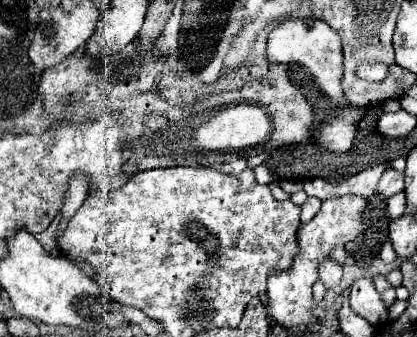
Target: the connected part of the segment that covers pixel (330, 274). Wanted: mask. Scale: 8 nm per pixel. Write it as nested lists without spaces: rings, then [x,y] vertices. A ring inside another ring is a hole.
[[[328,257],[328,259],[324,259],[324,261],[320,263],[318,273],[320,273],[320,279],[324,281],[324,285],[326,285],[328,289],[332,289],[334,285],[340,283],[340,277],[342,277],[342,265],[336,263],[332,257]]]

